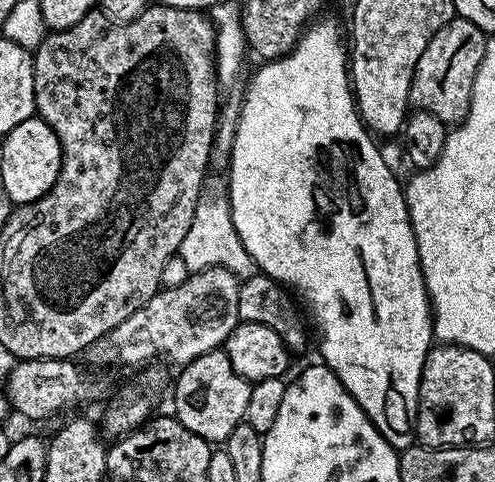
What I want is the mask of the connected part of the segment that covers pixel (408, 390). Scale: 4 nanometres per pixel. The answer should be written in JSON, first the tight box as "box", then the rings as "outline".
{"box":[228,17,435,451],"outline":[[[325,17],[315,20],[298,38],[298,42],[289,53],[276,58],[275,61],[259,64],[260,67],[251,75],[250,82],[245,83],[242,110],[228,160],[228,170],[230,169],[228,204],[232,223],[236,227],[236,235],[240,235],[240,243],[244,243],[248,255],[252,255],[255,266],[265,276],[271,277],[279,285],[293,291],[299,298],[302,296],[310,304],[310,313],[314,316],[315,327],[318,328],[318,349],[322,352],[321,360],[338,376],[342,386],[354,396],[358,406],[366,412],[368,419],[380,431],[383,439],[393,449],[401,451],[409,449],[416,441],[418,388],[426,355],[435,340],[430,296],[426,293],[424,275],[418,262],[418,244],[414,228],[410,225],[410,212],[406,206],[403,182],[401,180],[398,182],[394,178],[394,173],[386,166],[381,151],[374,146],[375,138],[362,123],[350,83],[348,49],[347,46],[341,45],[342,29],[332,18]]]}

